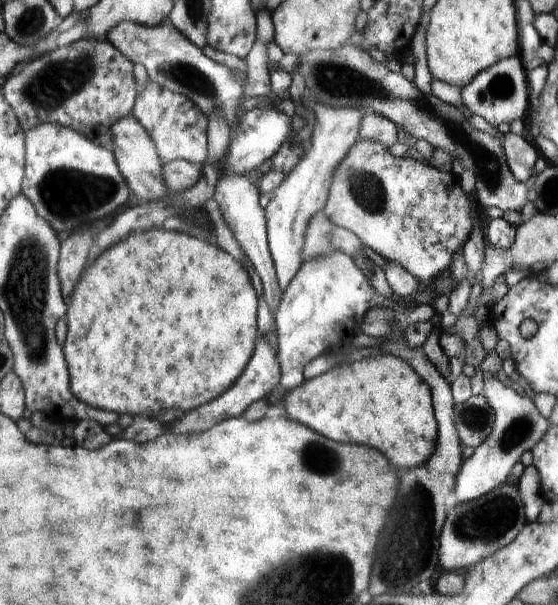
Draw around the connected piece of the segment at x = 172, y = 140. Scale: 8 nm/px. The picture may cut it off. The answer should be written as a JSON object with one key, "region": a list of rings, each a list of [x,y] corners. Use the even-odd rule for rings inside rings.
{"region":[[[149,80],[142,94],[137,97],[132,116],[138,118],[154,140],[163,164],[173,160],[187,160],[201,168],[208,161],[209,119],[194,101],[183,94]]]}

